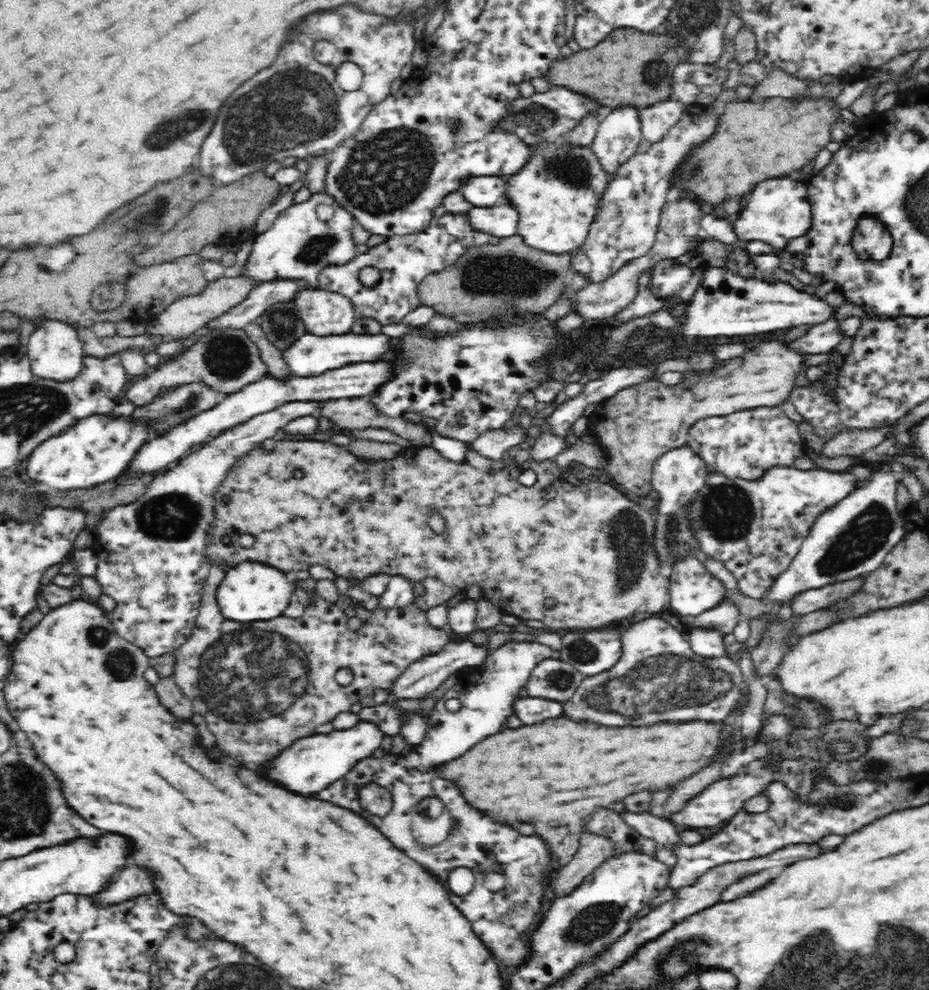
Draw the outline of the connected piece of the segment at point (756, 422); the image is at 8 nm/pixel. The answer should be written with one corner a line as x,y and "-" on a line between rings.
780,405
756,406
732,412
726,416
710,417
691,425
687,445
706,463
709,472
719,472
728,478
739,476
744,480
754,480
762,476
770,466
793,466
794,461
805,455
805,440
799,433
797,422
792,421

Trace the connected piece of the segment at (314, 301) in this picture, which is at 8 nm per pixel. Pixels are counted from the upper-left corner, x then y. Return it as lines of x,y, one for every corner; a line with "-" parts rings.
307,286
294,294
308,333
318,336
351,332
357,316
350,299
339,292

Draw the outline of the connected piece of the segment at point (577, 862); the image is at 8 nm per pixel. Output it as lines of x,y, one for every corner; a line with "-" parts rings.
584,830
580,835
576,854
566,866
560,865
558,876
552,881
554,894
559,897
570,894
583,878
592,874
612,854
612,841

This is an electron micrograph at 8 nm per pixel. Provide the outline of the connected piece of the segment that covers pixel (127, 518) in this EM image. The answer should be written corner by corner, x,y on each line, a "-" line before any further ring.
318,401
285,402
270,412
253,416
218,434
210,442
192,448
176,463
154,473
146,483
147,490
134,502
110,506
102,512
92,528
95,541
91,549
99,560
94,577
100,583
103,594
111,596
116,602
114,611
109,614
116,632
127,642
140,648
145,656
154,658
160,654
172,653
186,642
187,636
192,632
211,564
205,550
215,529
215,498
229,470
246,453
262,446
263,440
272,438
291,420
308,414
319,417

